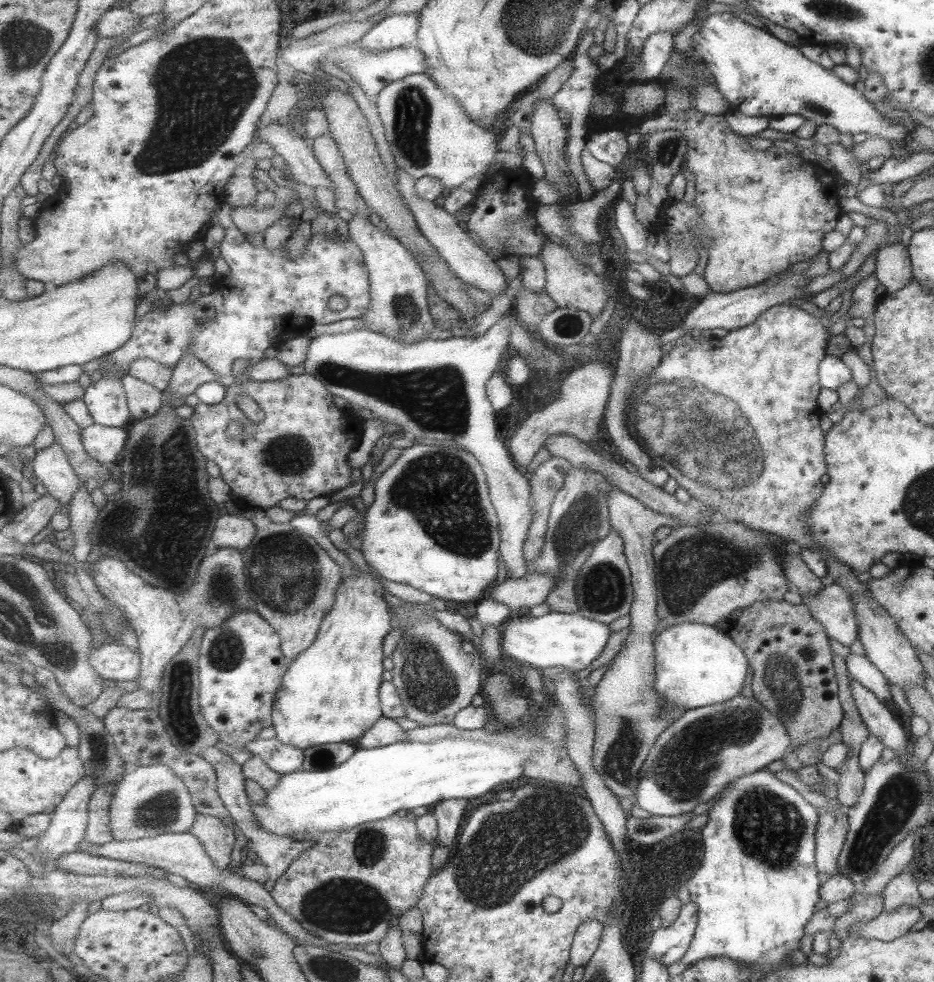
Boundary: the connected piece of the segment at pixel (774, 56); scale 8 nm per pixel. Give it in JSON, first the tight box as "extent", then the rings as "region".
{"extent":[692,13,910,142],"region":[[[732,13],[708,16],[692,40],[692,48],[705,60],[709,71],[713,74],[713,84],[730,103],[730,111],[740,111],[748,116],[771,117],[801,114],[817,125],[827,124],[841,133],[850,133],[853,136],[864,132],[868,136],[882,137],[887,141],[905,142],[905,137],[910,133],[900,125],[889,123],[885,116],[876,111],[872,101],[868,100],[863,92],[858,92],[854,86],[846,84],[832,70],[824,69],[820,64],[810,61],[798,47],[778,39],[769,30],[765,31],[740,18],[735,18]]]}

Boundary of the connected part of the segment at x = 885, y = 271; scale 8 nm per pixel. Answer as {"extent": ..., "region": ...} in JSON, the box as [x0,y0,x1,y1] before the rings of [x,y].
{"extent":[875,242,913,292],"region":[[[900,242],[880,247],[877,252],[875,275],[888,292],[904,288],[913,276],[913,266],[907,246]]]}

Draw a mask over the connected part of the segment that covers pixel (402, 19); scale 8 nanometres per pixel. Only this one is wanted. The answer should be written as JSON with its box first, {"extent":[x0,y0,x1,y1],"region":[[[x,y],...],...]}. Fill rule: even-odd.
{"extent":[360,12,421,51],"region":[[[421,12],[394,14],[378,23],[360,42],[371,51],[387,51],[419,44]]]}

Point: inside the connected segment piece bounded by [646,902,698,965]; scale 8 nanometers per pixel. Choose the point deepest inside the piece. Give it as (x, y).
(669, 944)

